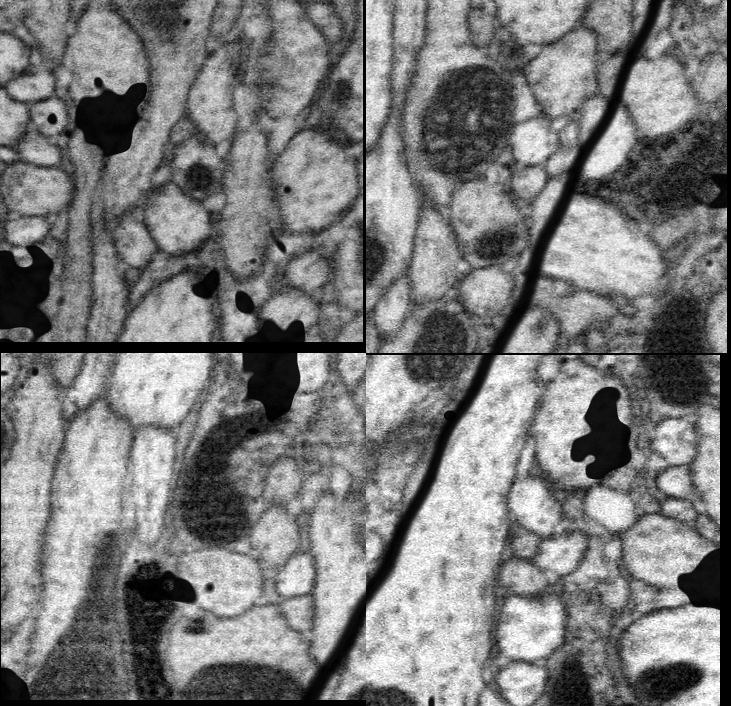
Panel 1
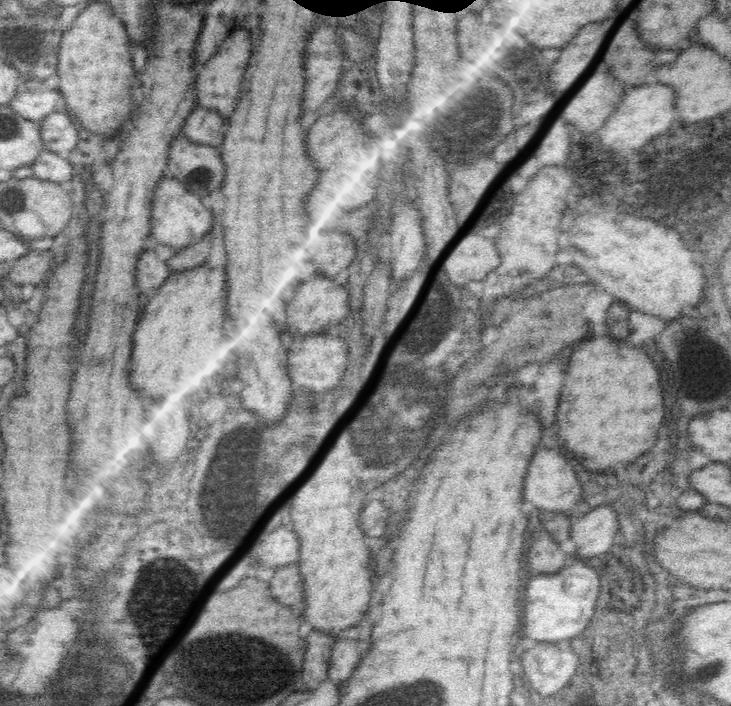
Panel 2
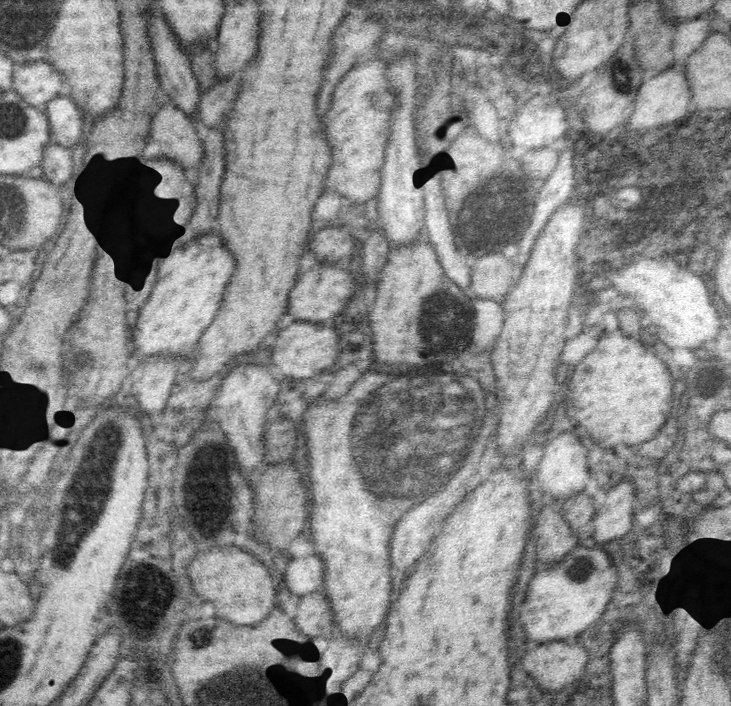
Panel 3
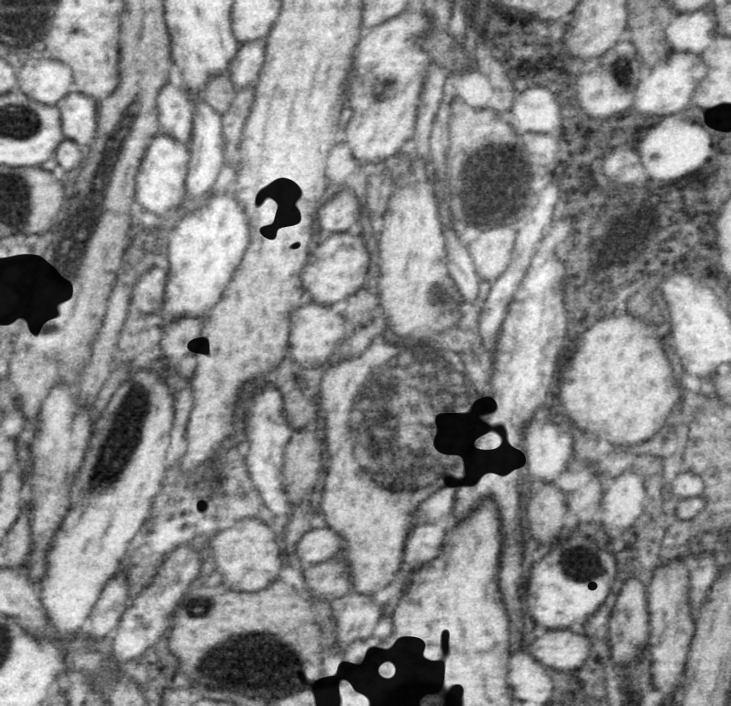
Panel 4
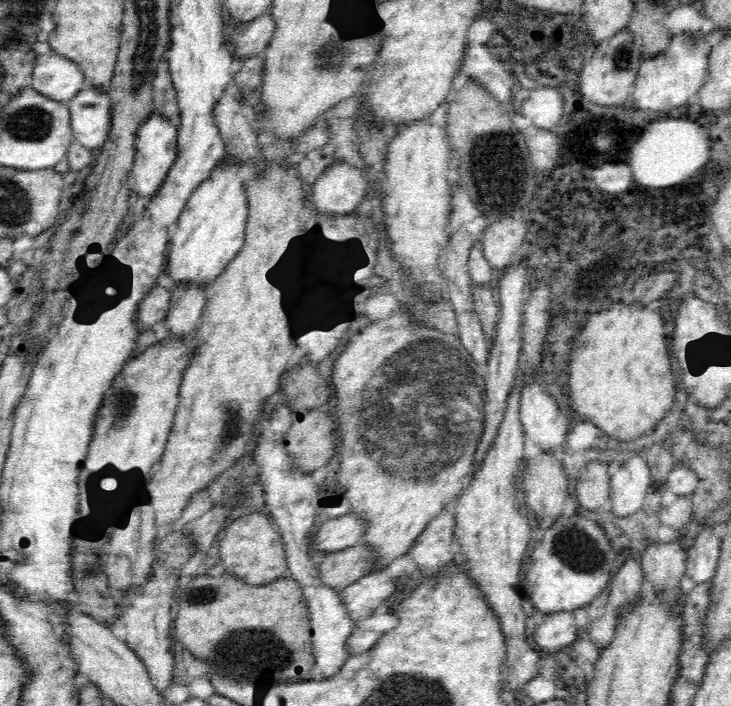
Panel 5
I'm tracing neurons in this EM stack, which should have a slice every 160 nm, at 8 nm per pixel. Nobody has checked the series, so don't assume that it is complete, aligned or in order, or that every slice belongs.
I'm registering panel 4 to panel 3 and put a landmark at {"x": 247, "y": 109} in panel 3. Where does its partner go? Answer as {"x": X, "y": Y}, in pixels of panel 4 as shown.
{"x": 251, "y": 104}

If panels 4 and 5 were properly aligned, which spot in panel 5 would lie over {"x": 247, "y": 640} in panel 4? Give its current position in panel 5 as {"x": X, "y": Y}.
{"x": 235, "y": 638}

